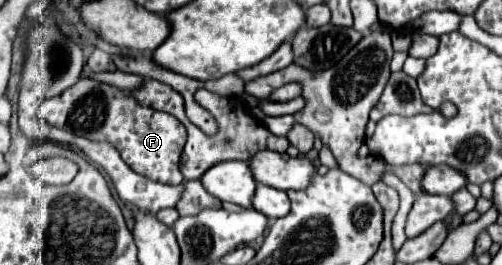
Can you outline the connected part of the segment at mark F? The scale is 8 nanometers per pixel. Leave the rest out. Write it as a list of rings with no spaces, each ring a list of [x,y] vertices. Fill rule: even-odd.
[[[80,79],[62,95],[46,99],[40,105],[38,115],[58,129],[66,129],[90,141],[106,141],[114,145],[130,169],[144,177],[166,185],[180,185],[184,181],[178,169],[180,153],[186,143],[184,125],[168,113],[138,103],[132,93],[96,79]]]

